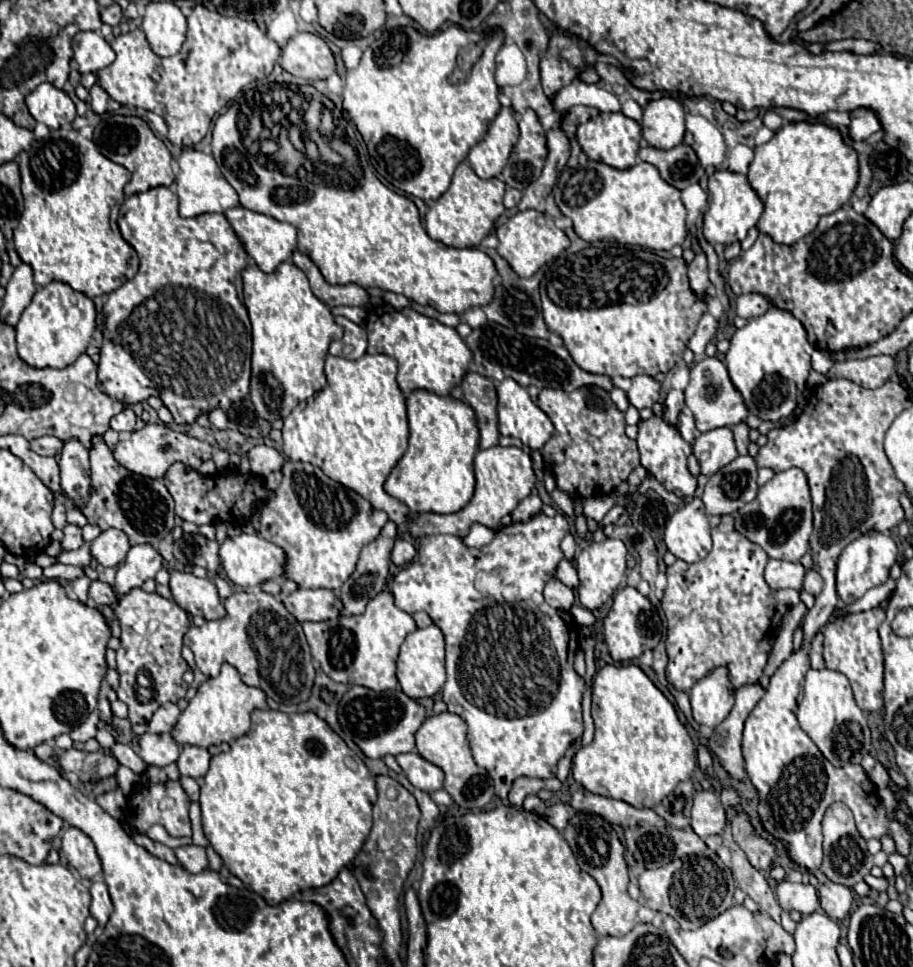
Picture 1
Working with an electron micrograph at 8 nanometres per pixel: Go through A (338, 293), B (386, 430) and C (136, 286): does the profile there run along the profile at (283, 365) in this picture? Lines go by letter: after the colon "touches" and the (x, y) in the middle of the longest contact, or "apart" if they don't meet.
A: touches (309, 284)
B: touches (304, 401)
C: touches (251, 340)

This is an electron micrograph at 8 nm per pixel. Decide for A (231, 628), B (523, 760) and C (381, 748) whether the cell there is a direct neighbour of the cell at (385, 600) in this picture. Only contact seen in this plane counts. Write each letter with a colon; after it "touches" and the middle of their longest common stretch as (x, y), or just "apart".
A: touches (308, 645)
B: touches (395, 603)
C: touches (371, 688)

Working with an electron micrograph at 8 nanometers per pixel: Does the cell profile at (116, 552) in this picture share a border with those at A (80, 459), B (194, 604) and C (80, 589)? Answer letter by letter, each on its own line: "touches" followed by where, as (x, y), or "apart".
A: apart
B: apart
C: apart

